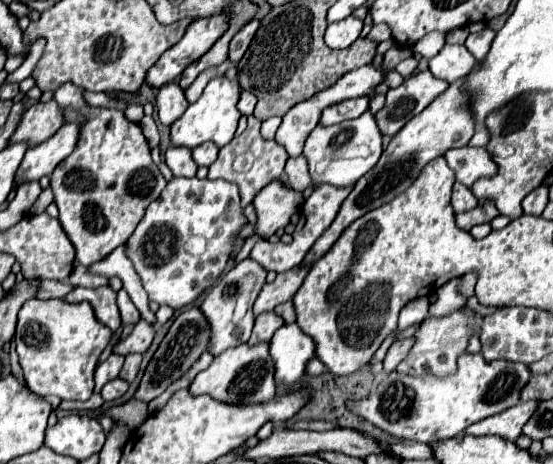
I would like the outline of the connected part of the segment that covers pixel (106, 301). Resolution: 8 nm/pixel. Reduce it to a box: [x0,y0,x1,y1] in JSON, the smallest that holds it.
[65,288,121,330]

